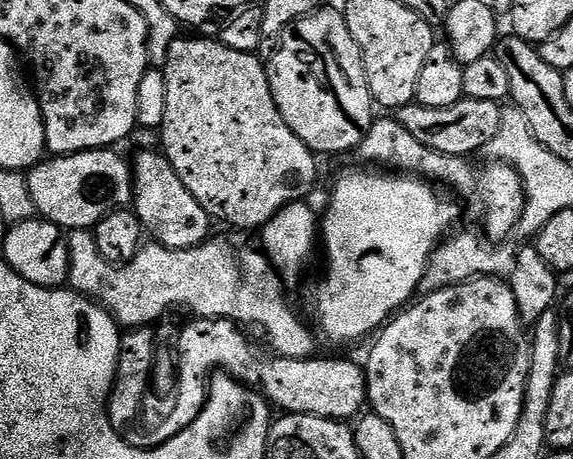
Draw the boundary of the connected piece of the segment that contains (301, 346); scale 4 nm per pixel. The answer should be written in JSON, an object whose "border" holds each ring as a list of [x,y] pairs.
{"border":[[[73,229],[67,238],[68,286],[104,307],[122,328],[148,328],[153,325],[149,323],[163,318],[168,311],[182,307],[199,319],[232,319],[246,328],[258,327],[274,356],[312,359],[318,354],[318,336],[301,324],[291,308],[285,307],[286,284],[264,250],[249,251],[240,259],[225,243],[206,241],[191,249],[167,249],[153,241],[150,247],[142,246],[131,262],[118,265],[108,263],[99,253],[92,230]]]}

